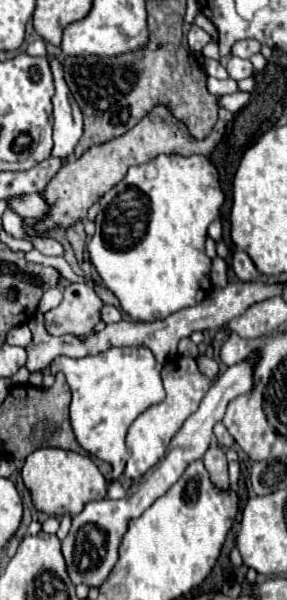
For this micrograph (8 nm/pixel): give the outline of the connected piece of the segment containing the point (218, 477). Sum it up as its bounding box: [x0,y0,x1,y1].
[203,447,231,491]

